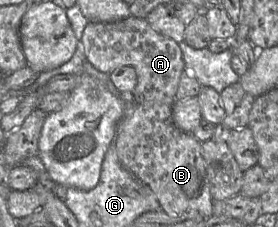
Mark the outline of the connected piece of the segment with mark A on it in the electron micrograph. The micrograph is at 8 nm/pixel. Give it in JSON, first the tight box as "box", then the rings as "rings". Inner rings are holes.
{"box":[80,16,185,105],"rings":[[[129,16],[117,22],[88,22],[80,42],[84,48],[86,60],[98,71],[110,74],[122,66],[132,66],[135,69],[137,84],[132,92],[135,104],[157,101],[173,105],[176,101],[179,81],[185,71],[182,51],[176,41],[156,32],[146,21],[146,18]]]}

